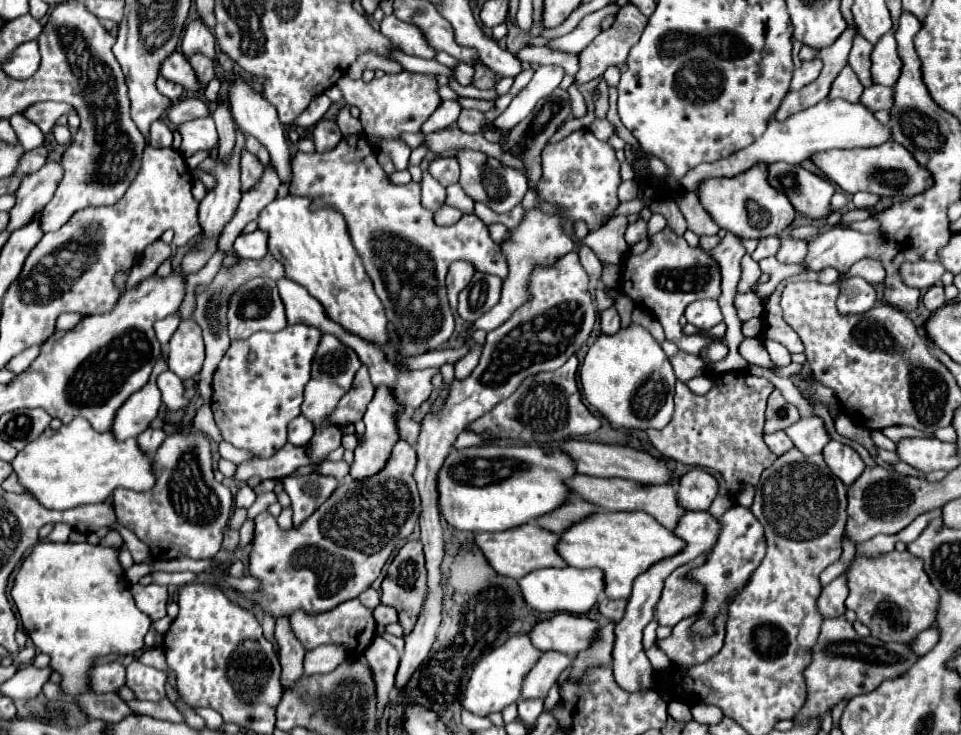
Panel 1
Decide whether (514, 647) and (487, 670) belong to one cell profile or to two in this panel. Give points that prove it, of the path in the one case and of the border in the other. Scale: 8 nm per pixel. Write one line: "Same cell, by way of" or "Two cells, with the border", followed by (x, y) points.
Same cell, by way of (501, 664)

